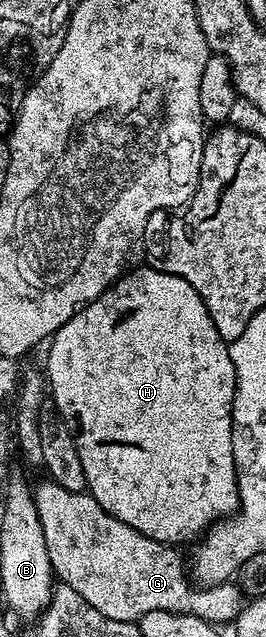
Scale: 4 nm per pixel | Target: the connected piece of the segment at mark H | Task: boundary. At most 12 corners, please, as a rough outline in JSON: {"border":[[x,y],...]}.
{"border":[[134,267],[48,341],[88,495],[160,544],[237,511],[226,340]]}

